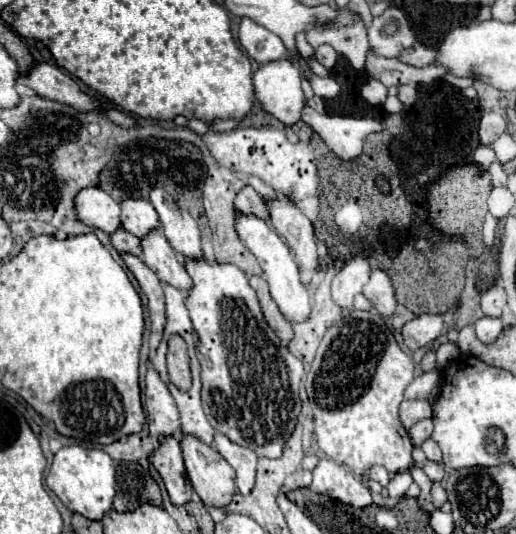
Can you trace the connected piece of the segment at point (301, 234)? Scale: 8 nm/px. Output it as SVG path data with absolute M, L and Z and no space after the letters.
M272 199L268 201L268 211L274 229L288 241L294 253L294 259L300 267L302 283L308 285L318 267L318 245L314 241L310 219L292 199Z

